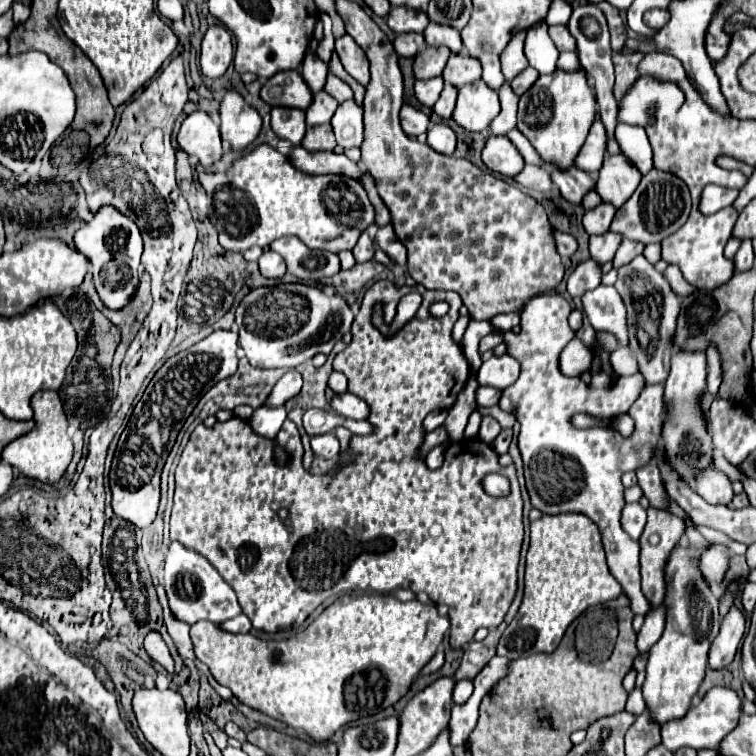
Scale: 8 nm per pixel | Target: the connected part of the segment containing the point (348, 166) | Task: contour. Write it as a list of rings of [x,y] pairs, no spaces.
[[[293,147],[291,163],[309,173],[309,175],[325,175],[325,173],[337,173],[337,175],[349,175],[357,181],[361,181],[363,171],[355,161],[351,161],[345,155],[337,155],[333,151],[305,151],[303,147]]]

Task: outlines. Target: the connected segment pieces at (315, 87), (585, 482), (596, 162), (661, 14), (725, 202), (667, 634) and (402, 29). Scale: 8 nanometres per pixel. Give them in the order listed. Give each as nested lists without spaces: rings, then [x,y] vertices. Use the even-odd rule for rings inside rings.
[[[309,53],[303,61],[301,67],[303,79],[309,83],[311,91],[321,91],[325,85],[325,75],[327,75],[327,63],[323,59],[317,59],[315,53]]]
[[[541,293],[525,304],[520,314],[519,333],[505,333],[509,355],[521,363],[521,375],[515,385],[503,391],[499,407],[517,409],[517,421],[521,423],[519,449],[523,455],[525,481],[533,507],[541,513],[575,511],[593,519],[601,529],[607,565],[613,577],[621,583],[623,593],[629,595],[633,613],[647,615],[649,601],[641,593],[639,543],[621,529],[619,521],[621,507],[625,505],[625,487],[621,485],[621,475],[649,463],[653,449],[661,442],[663,387],[645,385],[639,372],[617,380],[617,375],[609,365],[609,353],[595,355],[590,384],[581,379],[565,377],[559,371],[559,353],[571,341],[571,337],[575,337],[575,331],[571,331],[567,323],[569,311],[569,303],[555,293]],[[644,385],[645,389],[641,391]],[[628,410],[635,419],[635,430],[629,438],[623,438],[610,424],[595,429],[575,429],[571,423],[571,417],[577,413],[587,413],[610,422]]]
[[[595,121],[585,145],[579,151],[575,165],[585,169],[587,173],[597,173],[601,169],[603,159],[605,159],[605,127],[601,127],[601,121]]]
[[[651,9],[645,13],[645,25],[653,27],[653,29],[661,29],[667,21],[669,21],[669,11],[665,9]]]
[[[707,185],[701,195],[701,213],[703,215],[713,215],[725,207],[731,207],[733,201],[737,199],[739,191],[736,189],[728,189],[717,185]]]
[[[677,545],[665,565],[667,593],[663,603],[667,605],[667,625],[661,639],[649,651],[647,677],[643,683],[643,699],[653,721],[659,725],[681,719],[689,711],[691,699],[705,677],[709,645],[717,637],[721,623],[717,611],[719,599],[701,577],[697,563],[699,551]]]
[[[393,7],[387,15],[387,25],[395,33],[409,33],[409,31],[421,33],[429,25],[429,17],[425,15],[425,11],[413,11],[409,7]]]

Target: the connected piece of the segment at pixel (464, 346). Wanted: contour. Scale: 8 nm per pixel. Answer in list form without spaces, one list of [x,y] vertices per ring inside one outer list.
[[[475,319],[469,321],[469,327],[463,335],[460,346],[469,363],[470,371],[474,375],[477,374],[483,363],[479,353],[479,343],[487,333],[493,333],[493,331],[495,329],[491,327],[489,321],[475,321]]]

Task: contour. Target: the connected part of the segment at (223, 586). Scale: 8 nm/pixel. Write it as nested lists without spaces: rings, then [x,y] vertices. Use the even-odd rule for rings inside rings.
[[[177,541],[169,545],[169,553],[165,559],[165,591],[167,591],[171,613],[179,621],[185,621],[189,625],[203,619],[219,625],[241,613],[235,591],[219,575],[219,571],[213,569],[213,565],[201,553],[187,549],[183,543]]]

